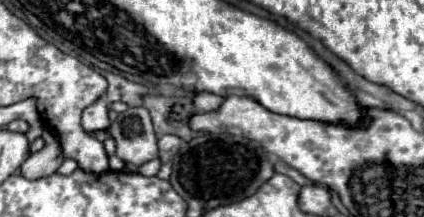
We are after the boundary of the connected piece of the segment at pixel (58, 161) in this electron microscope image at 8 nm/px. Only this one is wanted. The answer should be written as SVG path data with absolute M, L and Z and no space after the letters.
M45 128L43 138L45 138L45 148L31 154L21 166L21 174L29 180L51 176L63 164L63 156L61 156L61 148L59 148L59 140L57 140L55 132Z

